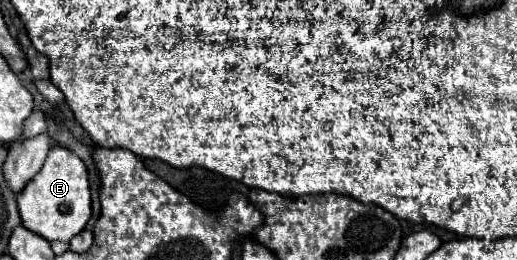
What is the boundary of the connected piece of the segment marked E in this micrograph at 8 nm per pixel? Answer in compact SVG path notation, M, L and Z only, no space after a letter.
M61 145L51 147L41 171L27 183L21 197L17 197L17 207L27 229L35 231L47 241L71 241L85 229L93 213L85 163L73 151Z

